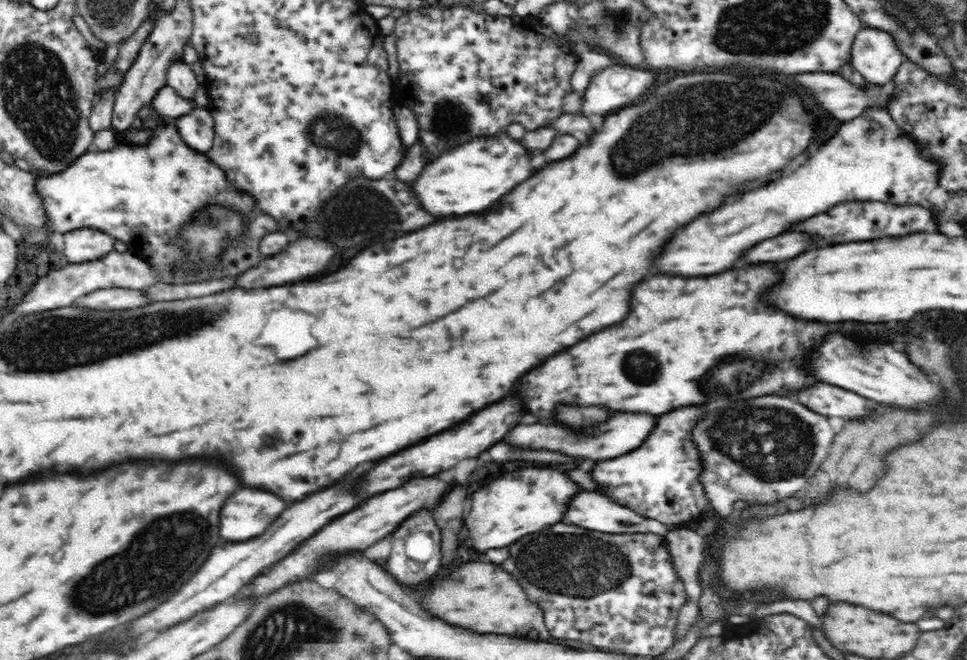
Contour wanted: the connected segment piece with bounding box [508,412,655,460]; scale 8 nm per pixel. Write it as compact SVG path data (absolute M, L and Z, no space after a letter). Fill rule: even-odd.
M614 412L612 418L600 422L598 426L590 430L568 430L564 426L556 424L532 424L524 426L518 424L508 432L508 438L512 440L512 448L528 448L528 450L550 450L550 452L562 452L566 456L578 456L578 458L592 458L592 460L606 460L606 456L622 456L622 452L630 452L638 447L646 438L655 424L652 416L646 414L634 414L626 416L622 412ZM648 432L648 434L646 434Z

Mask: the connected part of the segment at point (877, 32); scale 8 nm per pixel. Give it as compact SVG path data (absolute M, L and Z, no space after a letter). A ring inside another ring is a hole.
M862 27L854 38L850 64L868 83L884 86L893 80L904 60L894 36L884 29Z

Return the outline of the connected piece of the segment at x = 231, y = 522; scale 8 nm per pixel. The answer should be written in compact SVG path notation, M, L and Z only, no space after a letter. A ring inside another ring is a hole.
M238 490L224 502L220 512L220 538L242 542L260 536L282 510L286 510L286 502L270 492Z

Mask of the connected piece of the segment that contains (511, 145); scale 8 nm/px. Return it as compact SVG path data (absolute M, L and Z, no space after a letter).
M507 132L496 133L473 138L438 156L414 182L414 190L428 212L436 216L462 216L492 206L534 172L536 168L532 166L526 144L522 146L522 142L510 138Z

